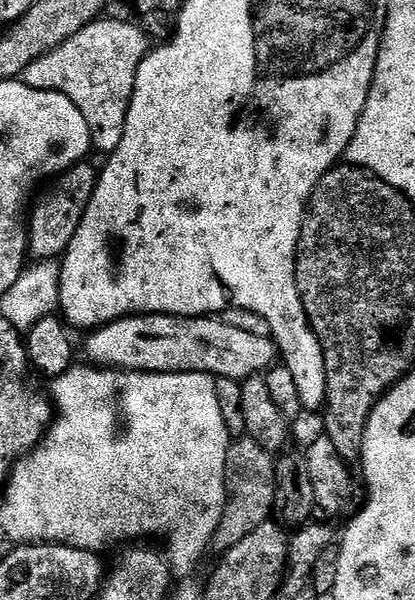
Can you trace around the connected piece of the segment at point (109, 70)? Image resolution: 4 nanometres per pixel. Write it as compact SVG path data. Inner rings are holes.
M111 16L91 22L78 36L66 40L46 56L26 68L22 81L35 90L53 90L64 94L86 116L93 147L114 152L120 147L128 105L134 92L138 70L150 52L149 35L132 22L120 22Z

